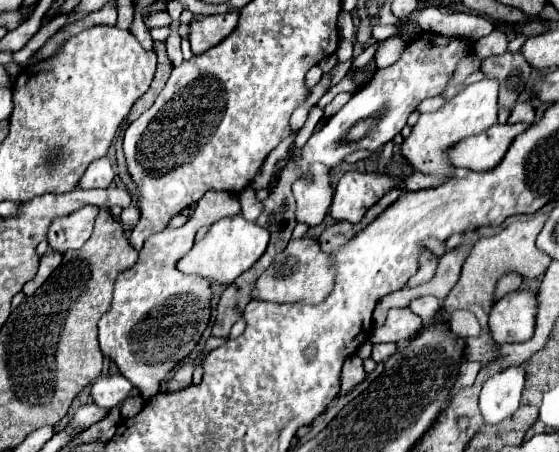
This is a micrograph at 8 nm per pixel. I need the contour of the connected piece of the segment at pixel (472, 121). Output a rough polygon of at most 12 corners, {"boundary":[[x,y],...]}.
{"boundary":[[496,78],[420,114],[402,154],[448,174],[444,150],[498,122]]}

